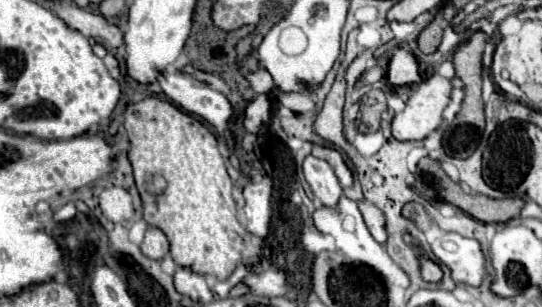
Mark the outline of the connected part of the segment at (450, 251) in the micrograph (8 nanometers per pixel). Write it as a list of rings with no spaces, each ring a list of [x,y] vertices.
[[[444,233],[432,243],[432,255],[440,265],[452,269],[452,279],[456,283],[480,285],[484,277],[484,255],[476,239]]]

